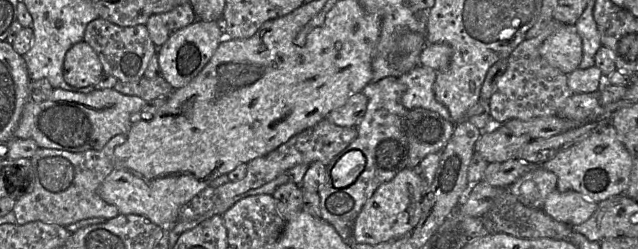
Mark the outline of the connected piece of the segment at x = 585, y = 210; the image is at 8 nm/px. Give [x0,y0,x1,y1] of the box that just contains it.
[542,189,597,226]

